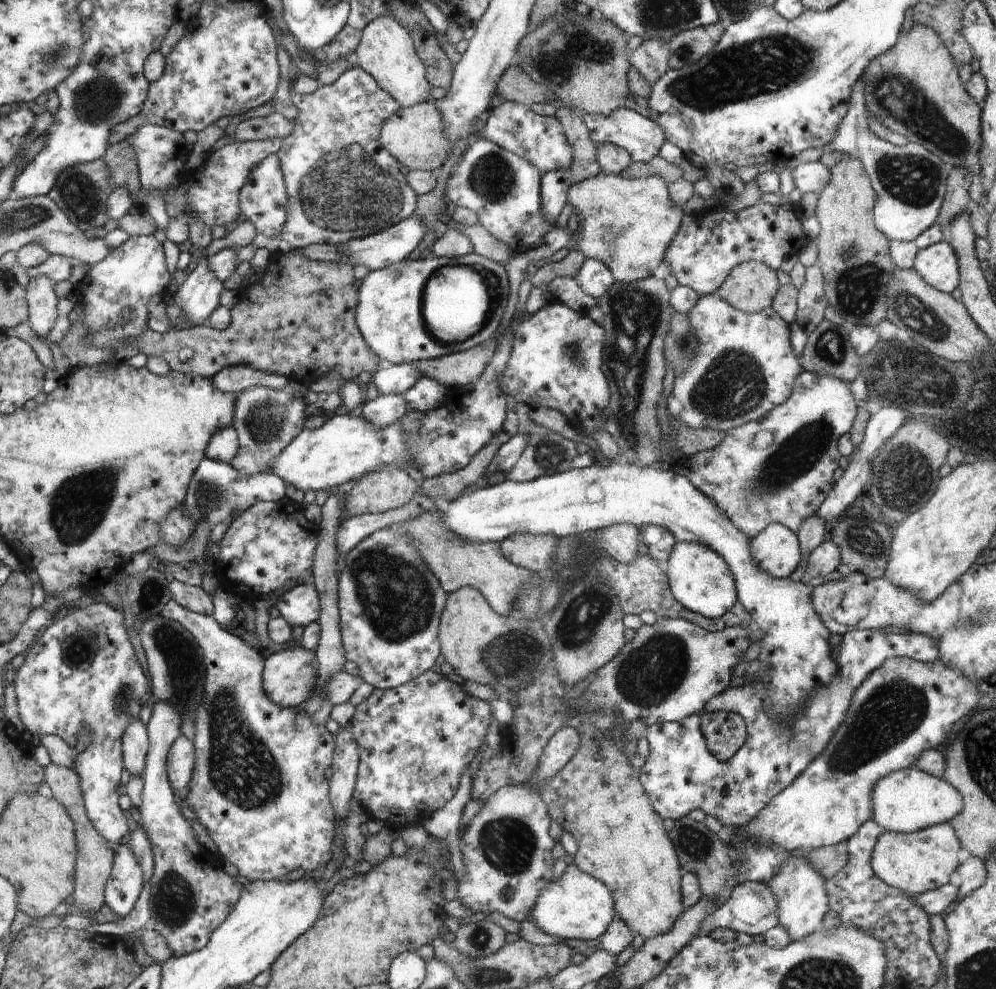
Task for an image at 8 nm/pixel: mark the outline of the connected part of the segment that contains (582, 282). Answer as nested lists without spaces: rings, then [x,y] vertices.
[[[596,259],[584,260],[575,279],[586,294],[596,299],[601,297],[615,281],[610,269]]]

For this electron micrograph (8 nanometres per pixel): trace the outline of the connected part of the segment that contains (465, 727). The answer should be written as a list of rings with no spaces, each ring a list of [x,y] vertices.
[[[432,670],[421,674],[414,681],[393,689],[375,688],[367,699],[364,699],[361,704],[355,707],[356,712],[348,724],[353,732],[353,737],[357,740],[360,754],[360,766],[357,768],[357,782],[353,792],[353,799],[356,799],[365,808],[370,818],[382,821],[390,830],[423,825],[433,815],[433,812],[444,808],[444,805],[456,794],[464,769],[468,764],[471,764],[470,760],[476,756],[476,752],[480,752],[478,748],[482,746],[482,740],[486,736],[486,730],[488,730],[488,724],[492,720],[493,713],[488,701],[483,701],[470,695],[470,693],[466,693],[463,685]]]

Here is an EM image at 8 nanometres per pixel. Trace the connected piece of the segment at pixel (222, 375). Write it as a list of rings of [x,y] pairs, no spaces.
[[[244,365],[226,367],[212,379],[221,391],[237,395],[257,386],[265,386],[277,391],[285,390],[289,388],[290,381],[285,376]]]

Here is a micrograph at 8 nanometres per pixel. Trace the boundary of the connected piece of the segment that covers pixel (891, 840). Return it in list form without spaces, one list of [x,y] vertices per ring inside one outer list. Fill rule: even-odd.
[[[948,821],[908,834],[884,831],[874,845],[871,867],[886,884],[913,897],[948,883],[952,872],[960,865],[962,852],[958,837]]]

